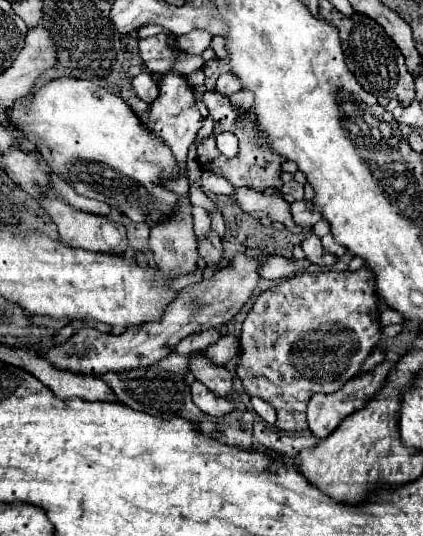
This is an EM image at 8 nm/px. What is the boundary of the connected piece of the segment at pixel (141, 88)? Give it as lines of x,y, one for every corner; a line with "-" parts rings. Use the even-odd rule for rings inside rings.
142,72
138,74
134,80
132,80
132,86
134,86
134,92
136,96
146,102
146,104
152,104
158,96
158,84
152,80
152,76
148,72

